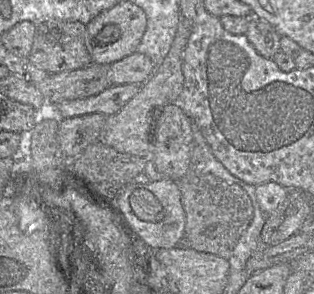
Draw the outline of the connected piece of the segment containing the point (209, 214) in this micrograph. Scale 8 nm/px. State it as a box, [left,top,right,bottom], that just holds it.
[178,168,253,259]

